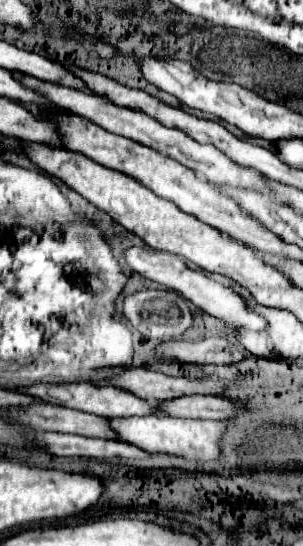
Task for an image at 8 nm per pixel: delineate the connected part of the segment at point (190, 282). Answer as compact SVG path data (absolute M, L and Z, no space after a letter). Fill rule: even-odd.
M132 246L132 248L124 250L124 260L140 276L144 276L148 280L154 280L154 282L158 282L158 284L162 284L162 286L166 286L170 290L176 290L186 300L190 300L194 306L202 308L204 312L208 312L214 318L220 318L220 320L224 320L228 324L236 324L238 322L240 326L254 328L254 330L266 328L266 320L262 320L260 316L254 316L254 312L246 312L244 300L232 288L226 288L220 282L212 280L210 276L206 276L202 272L196 272L180 256L174 256L170 252L160 252L160 250L154 250L154 248Z

